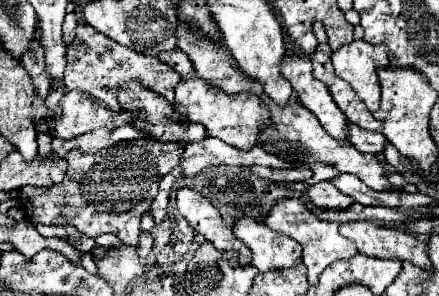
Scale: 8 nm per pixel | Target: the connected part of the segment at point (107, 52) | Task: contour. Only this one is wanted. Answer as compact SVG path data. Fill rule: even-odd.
M77 23L77 35L75 35L73 43L67 47L65 87L69 91L71 89L83 91L83 93L91 95L93 99L99 99L113 111L121 111L121 105L117 101L117 91L129 81L135 81L141 87L163 95L173 105L175 103L175 87L181 83L181 77L171 67L161 63L157 57L135 53L135 51L115 43L113 39L105 37L103 33L95 31L91 25Z

